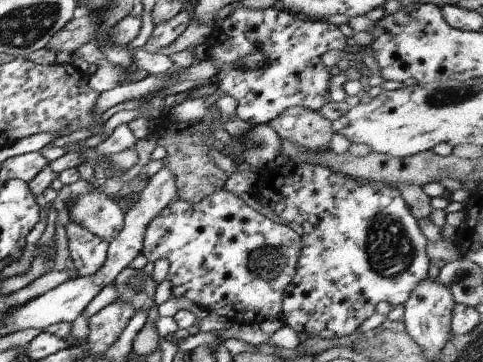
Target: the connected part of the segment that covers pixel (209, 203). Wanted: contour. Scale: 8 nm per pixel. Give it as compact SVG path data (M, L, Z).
M223 189L215 191L209 196L202 198L199 202L188 203L181 199L174 198L167 203L167 206L147 225L144 232L141 252L145 256L147 262L154 262L159 258L165 258L168 262L168 271L165 279L170 284L170 294L173 297L183 297L194 302L200 309L207 311L208 313L214 312L217 316L225 316L227 320L232 323L238 324L259 324L263 322L267 316L273 316L274 314L280 314L282 294L285 287L290 283L290 280L295 274L295 267L299 253L301 250L300 236L289 228L286 223L277 223L271 221L269 218L263 216L257 212L257 210L251 209L246 203L243 203L237 195L231 194Z

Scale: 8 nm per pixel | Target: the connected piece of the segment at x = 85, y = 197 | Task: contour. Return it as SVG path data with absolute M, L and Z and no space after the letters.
M98 193L80 194L64 204L68 218L108 243L122 227L124 214L113 198Z

